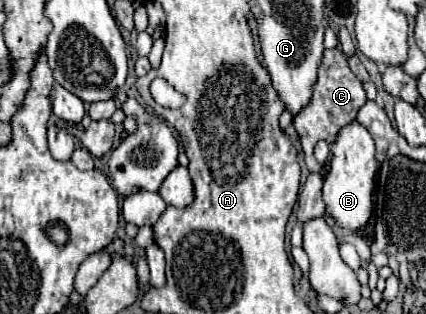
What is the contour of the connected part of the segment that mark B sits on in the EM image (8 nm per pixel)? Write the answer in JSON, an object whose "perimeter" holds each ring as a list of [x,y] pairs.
{"perimeter":[[[352,122],[340,130],[336,142],[332,144],[332,170],[324,182],[324,204],[326,214],[336,220],[336,226],[348,228],[352,234],[360,236],[362,228],[372,216],[372,196],[374,176],[378,172],[378,160],[375,158],[374,140],[368,130]]]}

